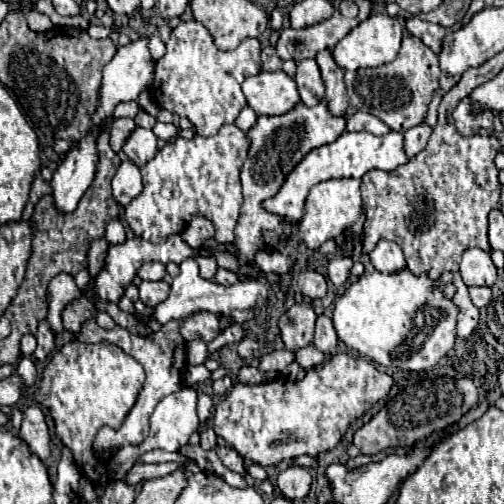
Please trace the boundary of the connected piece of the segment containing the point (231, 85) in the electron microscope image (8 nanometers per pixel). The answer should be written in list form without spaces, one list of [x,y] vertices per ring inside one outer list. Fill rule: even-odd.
[[[182,21],[166,43],[166,53],[156,61],[154,83],[150,95],[158,107],[164,107],[180,117],[188,117],[196,133],[214,135],[224,123],[234,123],[240,109],[246,105],[240,85],[246,77],[260,73],[260,41],[246,39],[232,51],[220,51],[210,37],[210,31],[198,21]]]

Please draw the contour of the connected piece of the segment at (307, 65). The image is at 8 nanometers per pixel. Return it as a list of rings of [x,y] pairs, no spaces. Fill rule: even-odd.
[[[302,59],[296,65],[298,65],[298,71],[296,71],[294,79],[298,83],[300,99],[308,107],[312,107],[324,99],[324,83],[320,77],[320,69],[318,69],[314,59]]]

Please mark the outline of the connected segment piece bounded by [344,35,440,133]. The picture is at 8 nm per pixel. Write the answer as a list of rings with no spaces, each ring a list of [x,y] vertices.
[[[404,37],[402,47],[398,51],[398,57],[390,63],[384,63],[374,69],[358,69],[358,71],[346,71],[344,83],[348,89],[350,105],[354,109],[366,111],[382,119],[390,129],[394,131],[408,131],[410,127],[424,121],[428,103],[438,89],[438,57],[432,49],[428,49],[422,39],[418,37]]]

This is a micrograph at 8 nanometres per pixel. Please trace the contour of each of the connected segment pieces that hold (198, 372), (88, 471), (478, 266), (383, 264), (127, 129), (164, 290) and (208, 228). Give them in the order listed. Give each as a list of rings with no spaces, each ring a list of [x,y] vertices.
[[[188,365],[182,373],[182,381],[190,387],[196,387],[200,381],[206,381],[210,377],[210,371],[204,365]]]
[[[74,339],[66,343],[58,351],[58,355],[54,355],[44,367],[42,383],[34,393],[34,399],[50,409],[56,423],[56,435],[62,439],[64,445],[68,445],[82,475],[92,485],[108,481],[106,463],[92,451],[94,435],[104,425],[114,429],[122,425],[124,417],[136,403],[142,385],[142,365],[126,355],[122,349],[108,343],[82,343]]]
[[[478,247],[466,249],[466,253],[462,255],[460,273],[462,273],[462,281],[468,287],[472,285],[492,287],[496,283],[496,265],[492,263],[490,253]]]
[[[386,239],[378,241],[378,245],[368,253],[368,257],[374,269],[382,273],[396,273],[406,267],[402,249],[394,241],[386,241]]]
[[[120,117],[120,119],[114,119],[112,125],[110,125],[110,145],[114,149],[114,153],[118,153],[126,141],[126,137],[134,131],[134,121],[130,117]]]
[[[142,281],[138,289],[140,289],[140,301],[146,307],[156,307],[170,293],[170,285],[166,281]]]
[[[192,217],[186,231],[182,231],[180,235],[192,249],[200,249],[200,245],[204,245],[204,243],[212,249],[218,249],[216,241],[214,241],[214,225],[210,221],[206,221],[206,217]]]

